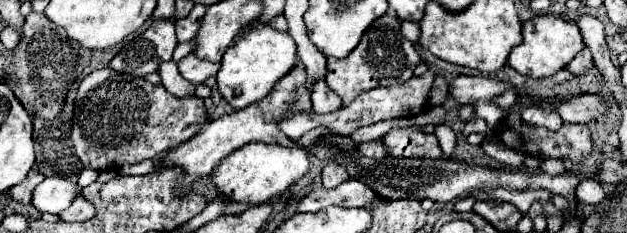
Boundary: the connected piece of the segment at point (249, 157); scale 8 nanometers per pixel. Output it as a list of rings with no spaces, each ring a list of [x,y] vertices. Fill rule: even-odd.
[[[250,143],[250,145],[244,145],[242,149],[236,149],[234,153],[230,153],[230,157],[222,159],[216,165],[216,169],[212,171],[212,185],[214,185],[214,191],[224,193],[232,201],[258,205],[280,197],[284,189],[300,181],[308,171],[310,171],[308,155],[300,149]]]

